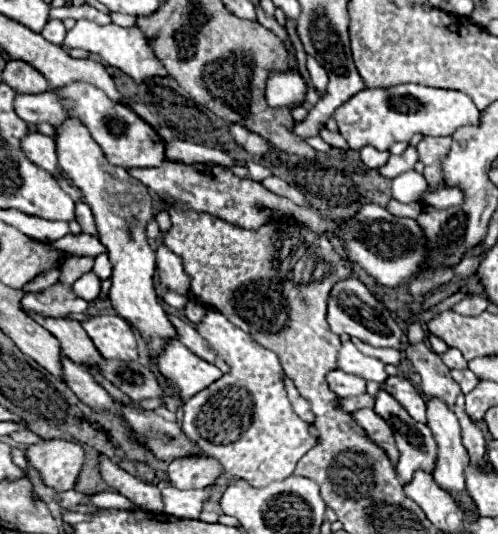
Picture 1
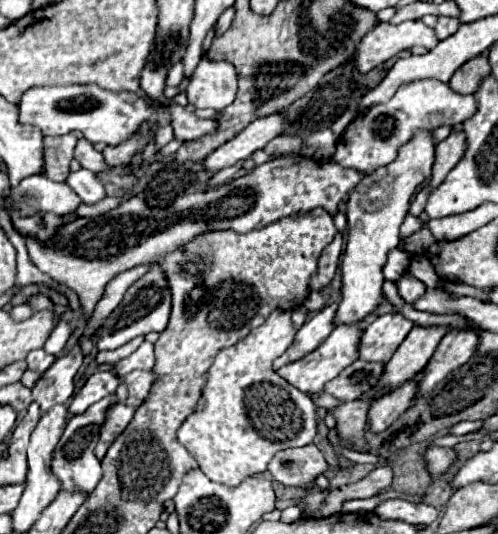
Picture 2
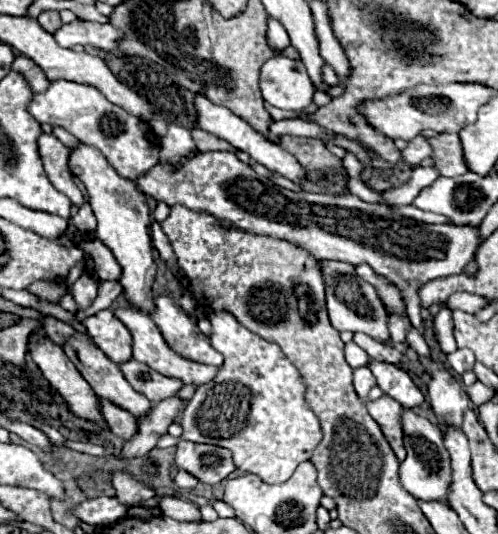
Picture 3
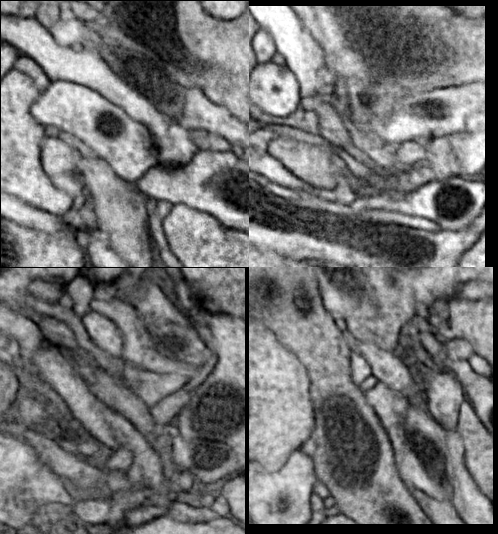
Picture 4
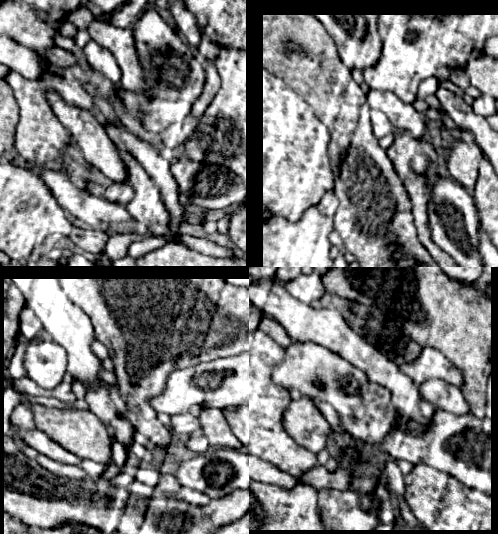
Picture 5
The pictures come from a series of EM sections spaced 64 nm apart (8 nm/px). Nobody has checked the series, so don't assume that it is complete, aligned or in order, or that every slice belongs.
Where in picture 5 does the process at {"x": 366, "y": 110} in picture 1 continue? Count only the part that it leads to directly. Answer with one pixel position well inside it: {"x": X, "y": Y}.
{"x": 223, "y": 383}

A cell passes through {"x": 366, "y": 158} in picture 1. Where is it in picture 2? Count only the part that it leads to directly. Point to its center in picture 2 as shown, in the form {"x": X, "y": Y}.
{"x": 118, "y": 155}

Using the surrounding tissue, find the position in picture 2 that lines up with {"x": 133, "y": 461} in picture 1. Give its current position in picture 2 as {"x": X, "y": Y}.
{"x": 364, "y": 461}

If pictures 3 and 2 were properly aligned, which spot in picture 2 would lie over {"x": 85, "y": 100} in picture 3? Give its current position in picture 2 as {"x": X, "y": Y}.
{"x": 412, "y": 100}

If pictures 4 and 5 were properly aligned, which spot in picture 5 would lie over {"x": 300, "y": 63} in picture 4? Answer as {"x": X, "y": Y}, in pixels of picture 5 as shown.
{"x": 67, "y": 336}

